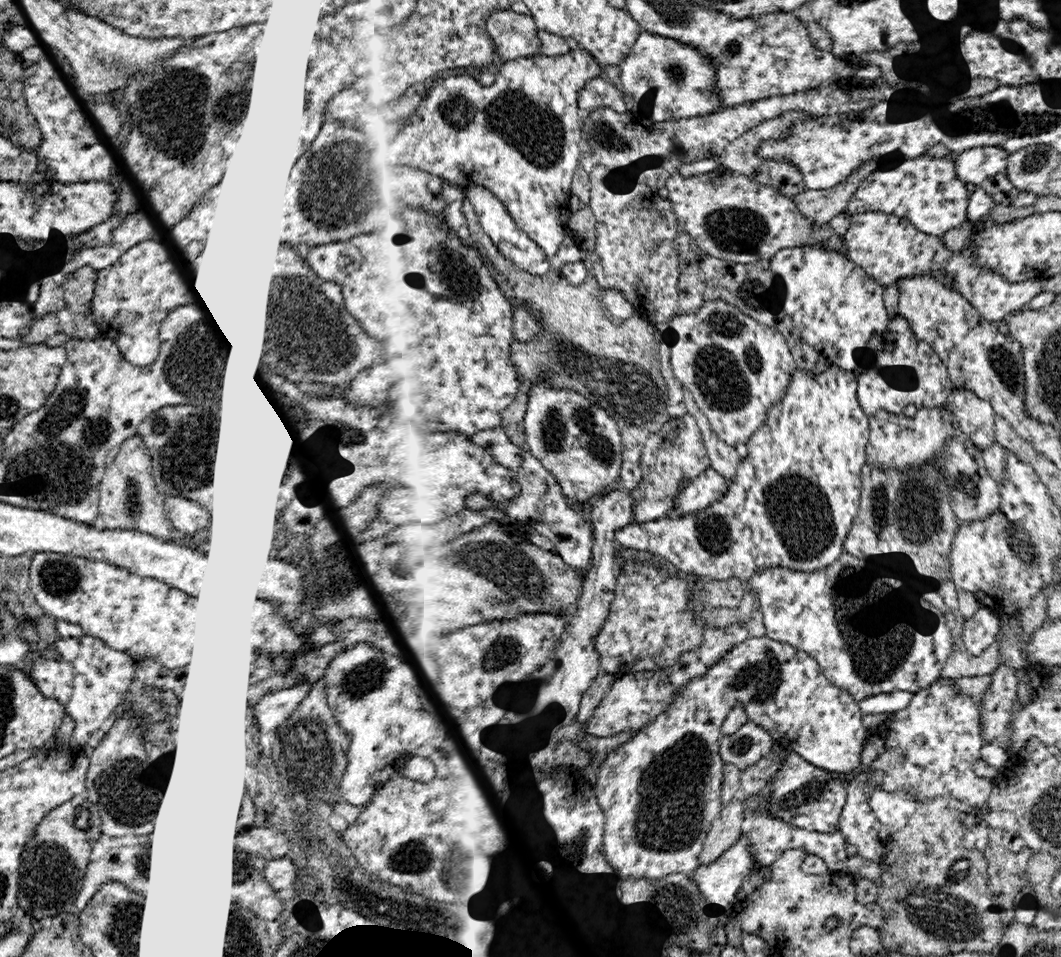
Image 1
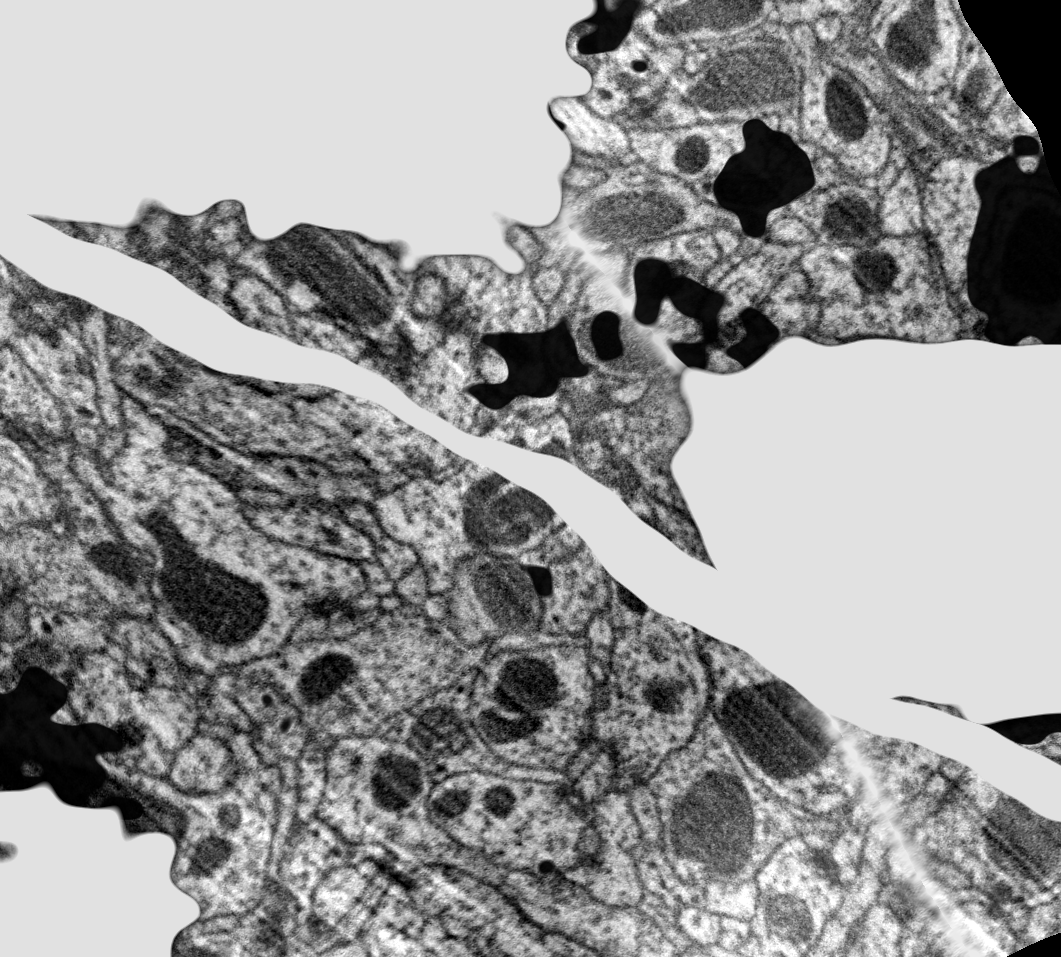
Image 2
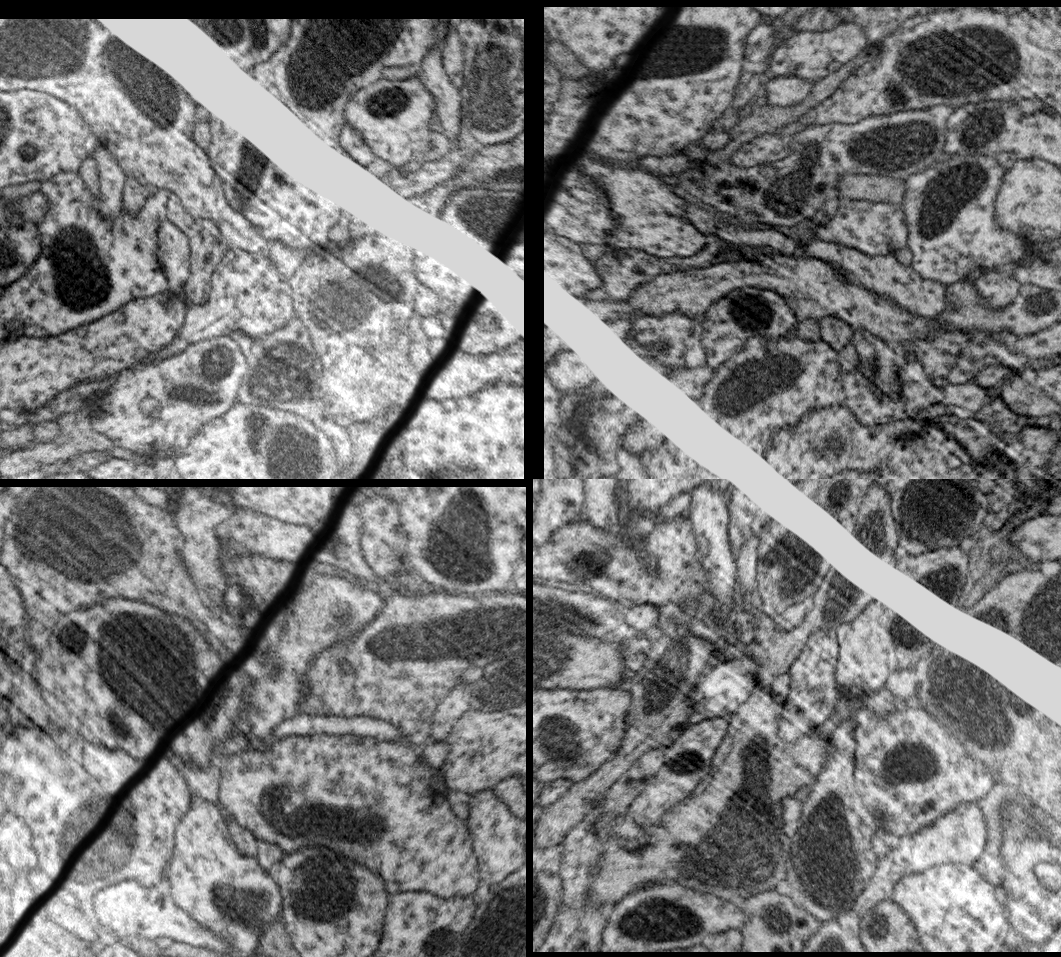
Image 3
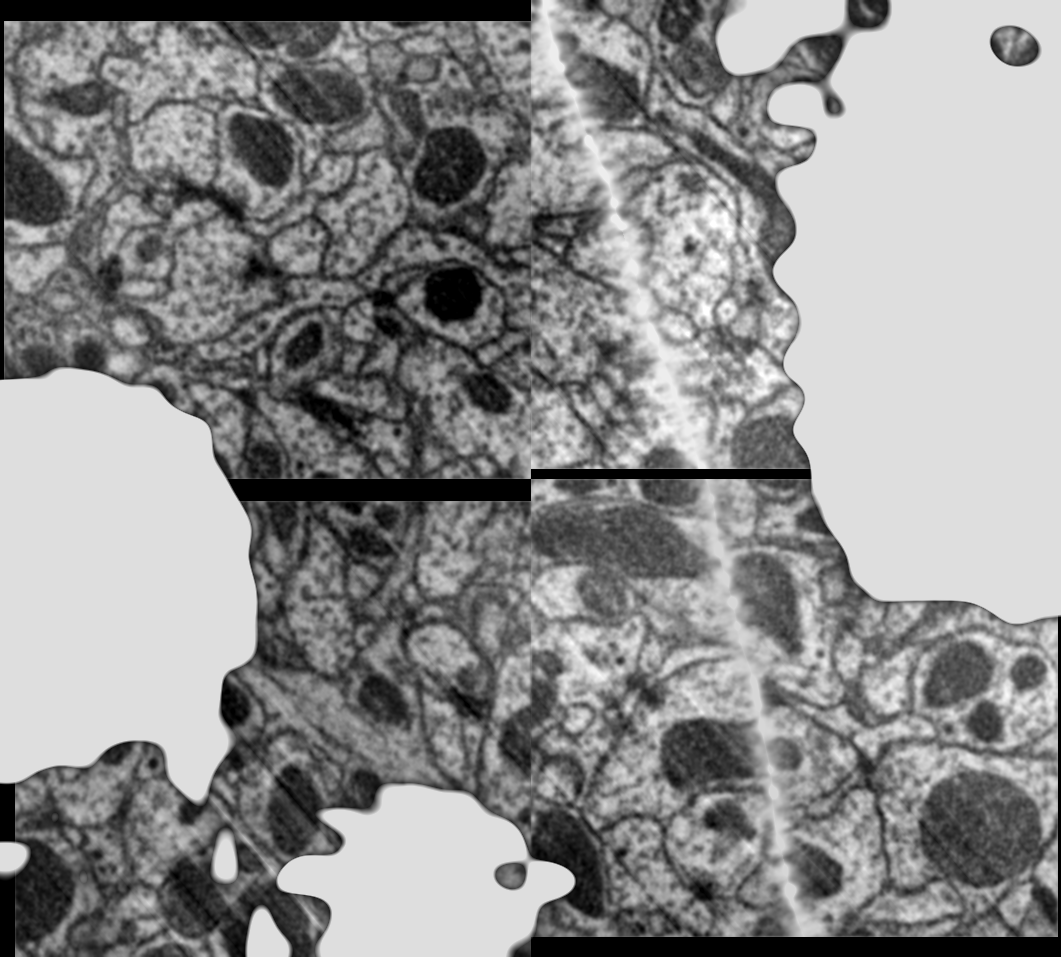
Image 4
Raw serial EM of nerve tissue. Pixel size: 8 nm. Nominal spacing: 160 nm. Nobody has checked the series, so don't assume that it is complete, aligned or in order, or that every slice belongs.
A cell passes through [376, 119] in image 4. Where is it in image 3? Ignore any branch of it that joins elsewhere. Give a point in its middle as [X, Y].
[876, 190]

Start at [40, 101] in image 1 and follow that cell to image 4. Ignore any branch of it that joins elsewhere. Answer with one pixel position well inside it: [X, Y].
[258, 175]

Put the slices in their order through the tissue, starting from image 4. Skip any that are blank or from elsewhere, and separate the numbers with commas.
4, 3, 2, 1

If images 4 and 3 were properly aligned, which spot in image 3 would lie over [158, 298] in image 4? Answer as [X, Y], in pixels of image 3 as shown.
[1027, 361]

